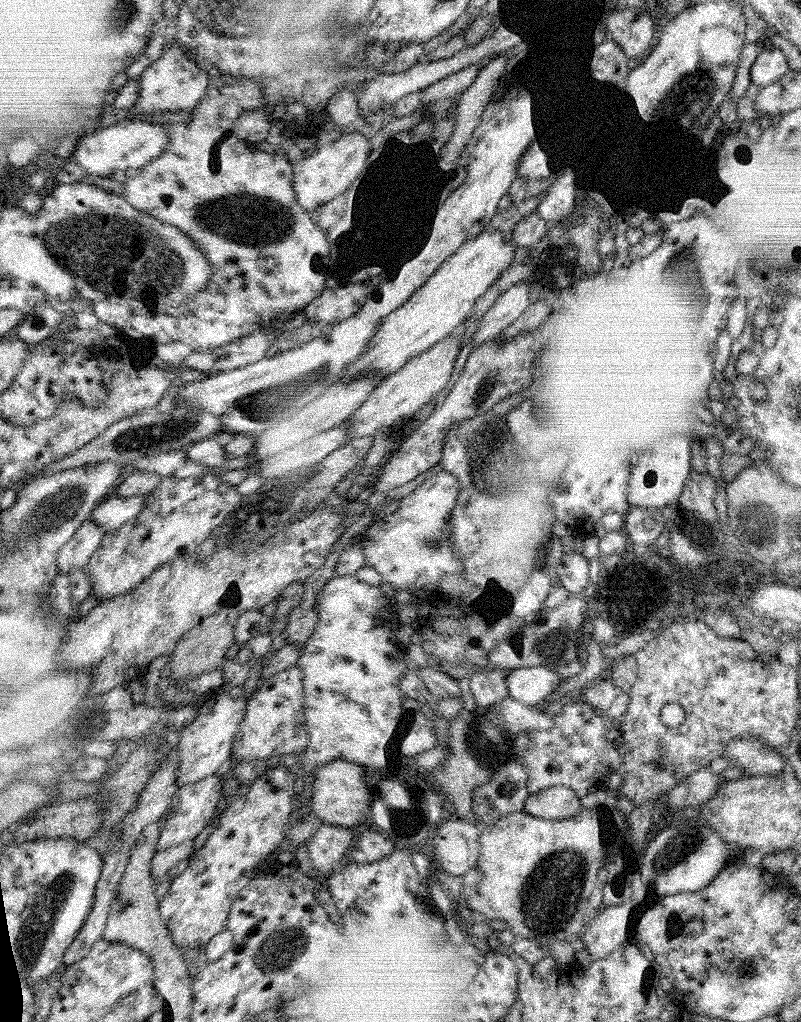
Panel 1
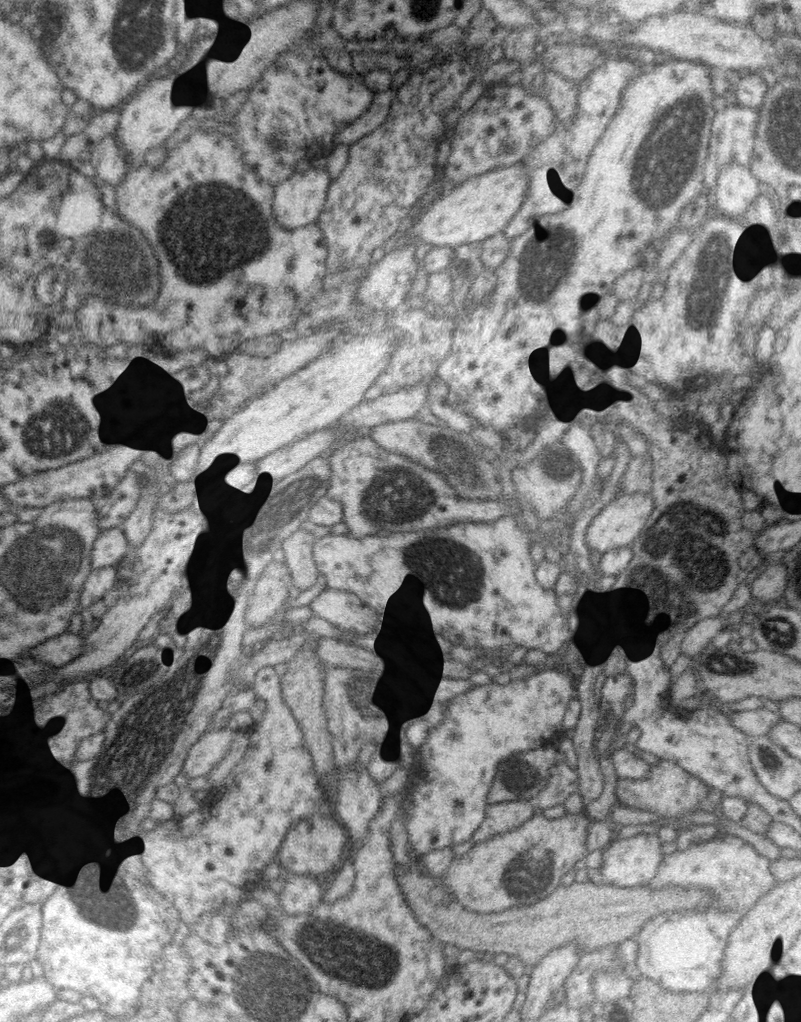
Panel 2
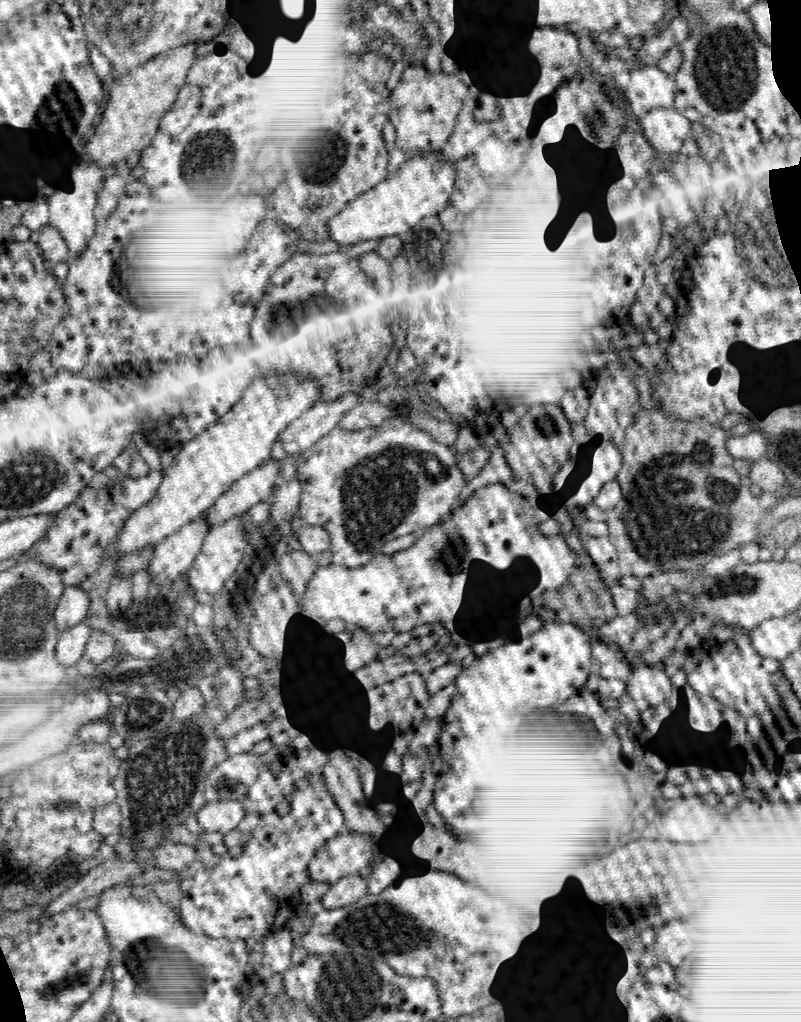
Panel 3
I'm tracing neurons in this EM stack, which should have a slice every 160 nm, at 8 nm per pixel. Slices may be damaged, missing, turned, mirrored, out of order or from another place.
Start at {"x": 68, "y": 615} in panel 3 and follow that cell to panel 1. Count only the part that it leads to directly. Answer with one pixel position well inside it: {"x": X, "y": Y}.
{"x": 113, "y": 513}

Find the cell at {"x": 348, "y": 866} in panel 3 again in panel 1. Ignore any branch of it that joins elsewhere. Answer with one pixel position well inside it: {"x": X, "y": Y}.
{"x": 339, "y": 799}

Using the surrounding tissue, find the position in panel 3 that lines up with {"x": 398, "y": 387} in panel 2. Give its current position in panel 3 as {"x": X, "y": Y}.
{"x": 371, "y": 376}

